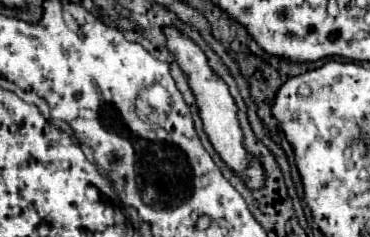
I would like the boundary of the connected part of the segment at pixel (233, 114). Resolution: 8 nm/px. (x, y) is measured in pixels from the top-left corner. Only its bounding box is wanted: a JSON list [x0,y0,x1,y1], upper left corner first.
[165,30,265,190]

